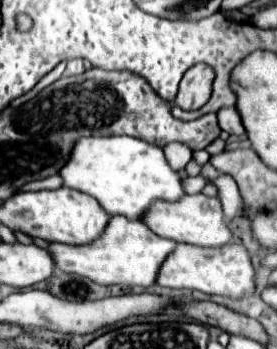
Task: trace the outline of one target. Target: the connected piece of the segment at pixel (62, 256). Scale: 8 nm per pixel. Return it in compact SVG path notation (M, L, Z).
M113 216L107 230L93 244L85 246L67 246L67 244L49 244L49 252L59 270L81 274L97 284L111 286L153 286L157 284L157 274L161 264L173 252L177 242L153 234L143 222L129 220L125 216Z

